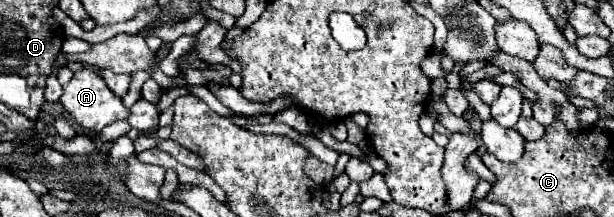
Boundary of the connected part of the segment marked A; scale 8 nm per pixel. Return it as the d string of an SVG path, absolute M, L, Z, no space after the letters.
M84 66L82 70L74 72L74 78L64 86L64 94L60 96L60 102L64 106L64 112L68 112L76 124L80 124L84 130L98 134L104 126L116 122L116 120L126 120L128 118L128 108L124 106L122 98L118 98L110 88L104 84L104 78L98 74L98 70Z

